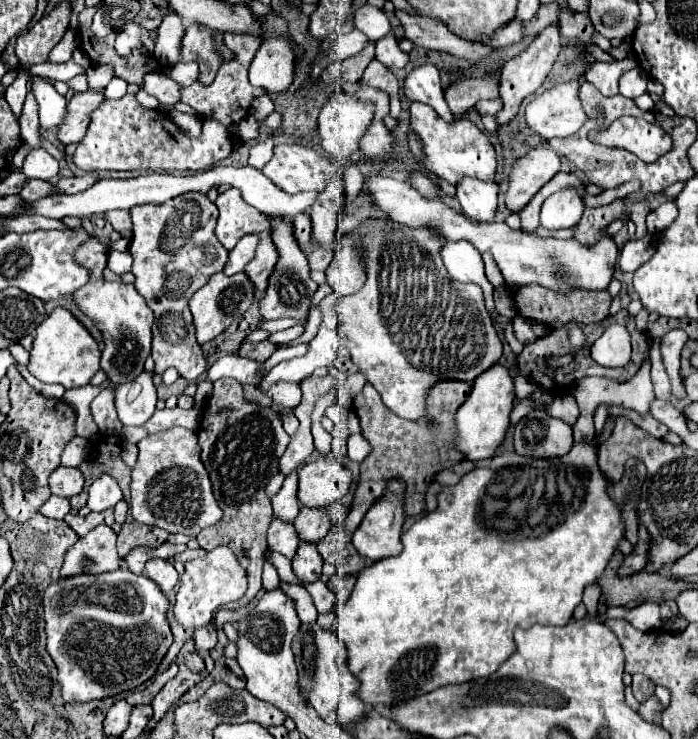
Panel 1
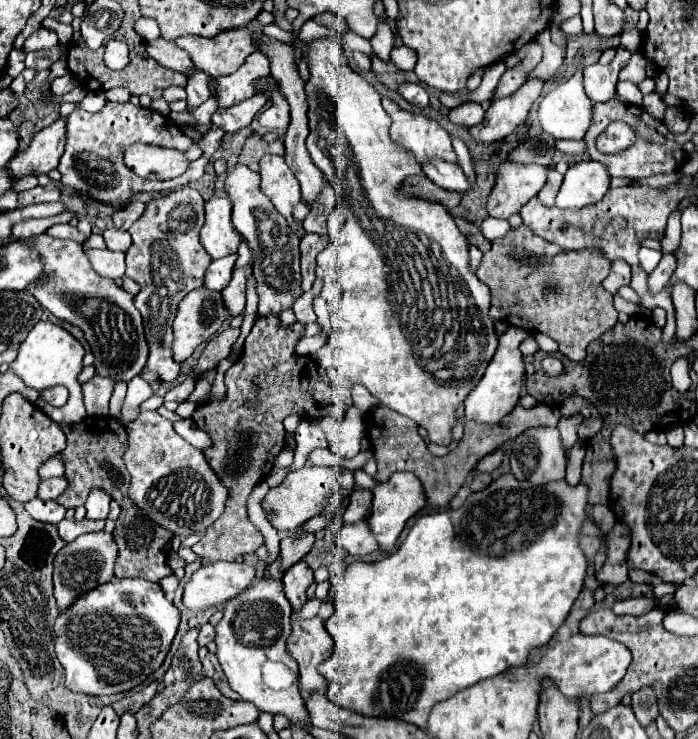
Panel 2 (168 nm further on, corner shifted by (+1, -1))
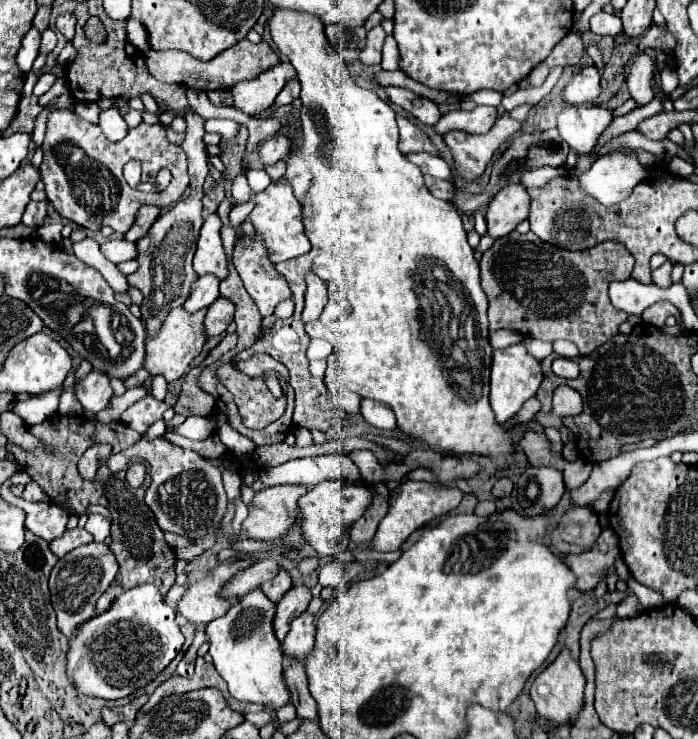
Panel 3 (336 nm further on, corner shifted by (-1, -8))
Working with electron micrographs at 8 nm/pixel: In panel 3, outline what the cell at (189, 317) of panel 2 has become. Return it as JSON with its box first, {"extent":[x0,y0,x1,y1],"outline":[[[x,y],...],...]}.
{"extent":[142,309,206,383],"outline":[[[172,309],[166,317],[166,323],[162,323],[158,335],[152,339],[146,337],[146,363],[142,365],[150,375],[162,375],[168,383],[180,379],[188,365],[200,355],[202,345],[206,343],[206,335],[202,331],[206,309],[200,309],[198,313],[186,313],[184,309]]]}

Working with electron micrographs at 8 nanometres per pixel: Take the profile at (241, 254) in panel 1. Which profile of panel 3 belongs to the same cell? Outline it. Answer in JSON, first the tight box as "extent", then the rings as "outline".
{"extent":[182,275,218,313],"outline":[[[202,275],[198,277],[196,283],[192,283],[190,297],[182,305],[182,309],[194,313],[204,307],[210,307],[210,303],[214,303],[216,299],[218,299],[218,279],[214,279],[214,275]]]}

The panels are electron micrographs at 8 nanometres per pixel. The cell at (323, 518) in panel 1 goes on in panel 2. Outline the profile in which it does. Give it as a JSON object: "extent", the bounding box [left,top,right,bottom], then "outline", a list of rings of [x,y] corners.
{"extent":[280,528,316,570],"outline":[[[296,528],[296,532],[294,532],[292,538],[286,534],[286,536],[280,540],[282,568],[286,570],[286,568],[290,568],[292,564],[296,564],[298,560],[302,560],[302,558],[310,552],[314,540],[316,540],[316,534],[304,532],[302,528]]]}

